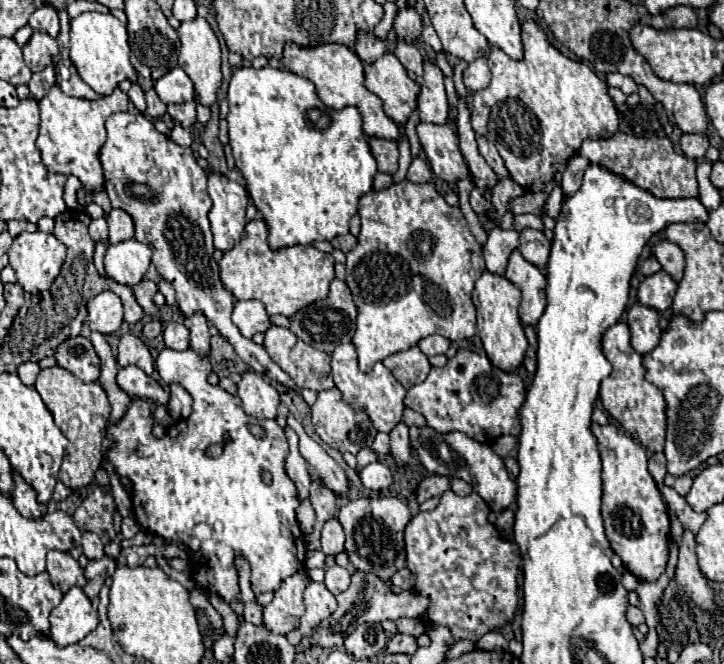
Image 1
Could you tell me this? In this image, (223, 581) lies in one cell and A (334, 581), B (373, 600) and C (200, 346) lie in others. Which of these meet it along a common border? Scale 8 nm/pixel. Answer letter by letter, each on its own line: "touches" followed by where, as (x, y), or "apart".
A: apart
B: apart
C: touches (197, 352)

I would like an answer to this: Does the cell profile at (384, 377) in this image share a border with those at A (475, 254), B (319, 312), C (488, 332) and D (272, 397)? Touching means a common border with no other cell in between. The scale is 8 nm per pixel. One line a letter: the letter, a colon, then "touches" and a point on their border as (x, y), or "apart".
A: touches (357, 360)
B: touches (338, 345)
C: apart
D: apart

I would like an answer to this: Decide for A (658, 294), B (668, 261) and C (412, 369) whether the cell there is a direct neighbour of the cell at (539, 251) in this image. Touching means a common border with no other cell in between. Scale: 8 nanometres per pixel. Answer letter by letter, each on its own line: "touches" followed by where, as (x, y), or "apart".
A: apart
B: apart
C: apart

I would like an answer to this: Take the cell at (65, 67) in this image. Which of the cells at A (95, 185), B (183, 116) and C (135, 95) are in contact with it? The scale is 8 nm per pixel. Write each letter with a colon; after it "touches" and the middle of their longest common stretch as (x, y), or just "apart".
A: touches (77, 97)
B: apart
C: apart

